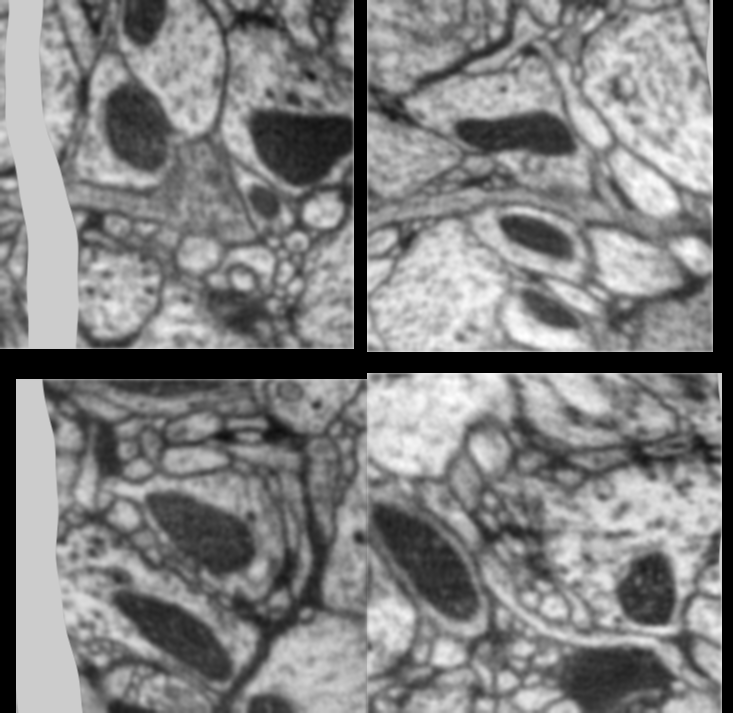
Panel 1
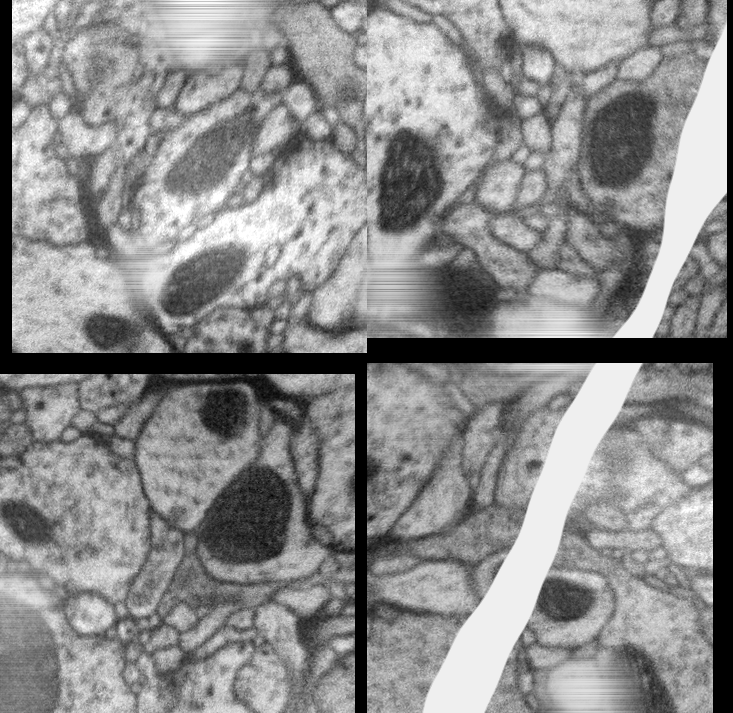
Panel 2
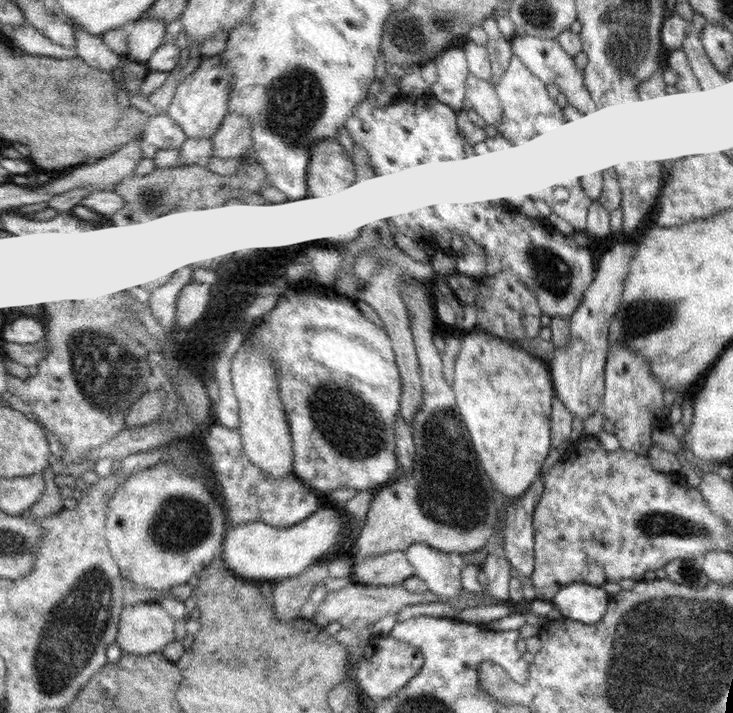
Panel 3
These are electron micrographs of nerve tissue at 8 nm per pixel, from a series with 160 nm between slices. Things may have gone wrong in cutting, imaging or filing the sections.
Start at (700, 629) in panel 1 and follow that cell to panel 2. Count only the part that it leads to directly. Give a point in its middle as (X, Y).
(333, 305)

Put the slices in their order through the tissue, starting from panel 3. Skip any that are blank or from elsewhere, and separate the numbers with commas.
3, 2, 1

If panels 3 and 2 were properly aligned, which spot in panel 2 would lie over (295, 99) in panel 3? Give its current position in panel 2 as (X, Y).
(401, 171)

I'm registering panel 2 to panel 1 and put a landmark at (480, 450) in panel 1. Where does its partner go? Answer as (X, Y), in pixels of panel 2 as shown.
(540, 45)

